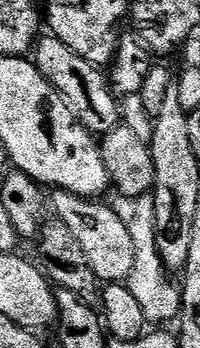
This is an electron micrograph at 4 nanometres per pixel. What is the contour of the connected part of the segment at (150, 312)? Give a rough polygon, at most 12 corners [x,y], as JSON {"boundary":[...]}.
{"boundary":[[141,196],[128,221],[135,242],[131,294],[146,321],[181,315],[183,292],[159,254],[155,202]]}

